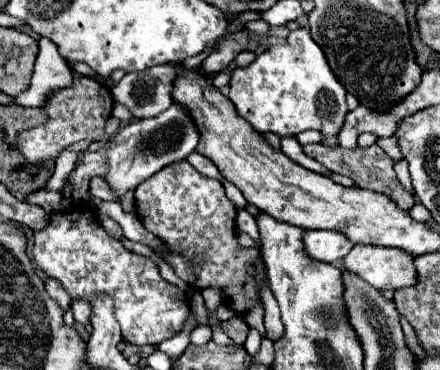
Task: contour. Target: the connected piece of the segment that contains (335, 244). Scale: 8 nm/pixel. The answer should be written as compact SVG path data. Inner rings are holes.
M308 230L304 234L304 244L306 244L306 252L314 260L322 260L330 264L342 260L354 246L342 232L328 232L328 230Z

